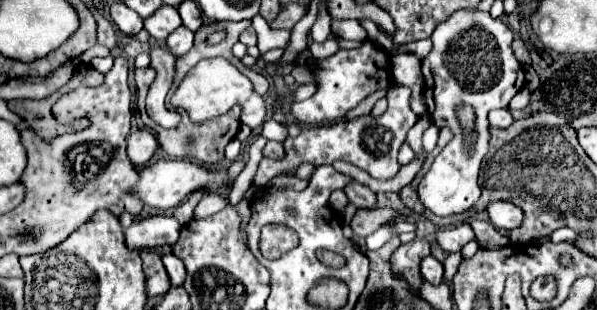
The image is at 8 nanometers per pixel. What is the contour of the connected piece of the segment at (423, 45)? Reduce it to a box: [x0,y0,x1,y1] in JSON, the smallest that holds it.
[397,40,431,60]

